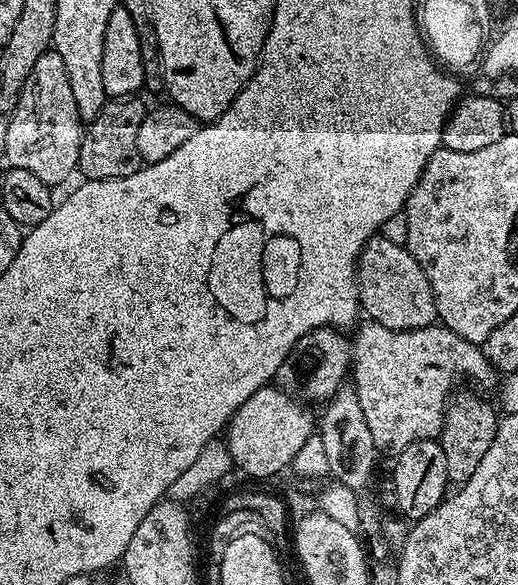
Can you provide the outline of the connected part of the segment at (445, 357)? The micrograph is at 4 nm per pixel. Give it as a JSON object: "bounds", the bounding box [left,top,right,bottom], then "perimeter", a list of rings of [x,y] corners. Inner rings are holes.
{"bounds":[350,320,494,455],"perimeter":[[[365,320],[363,324],[355,330],[357,333],[352,337],[350,381],[356,387],[362,415],[366,415],[370,435],[374,435],[374,443],[381,454],[395,455],[415,441],[437,440],[440,429],[444,426],[444,411],[453,396],[452,388],[456,381],[469,377],[470,380],[484,385],[494,376],[493,367],[483,348],[462,339],[462,335],[454,335],[454,331],[450,331],[445,325],[433,323],[424,329],[394,331],[390,327],[382,327],[382,323],[377,321]]]}

